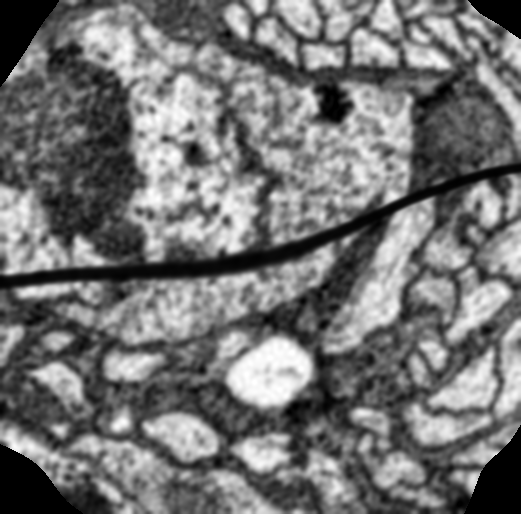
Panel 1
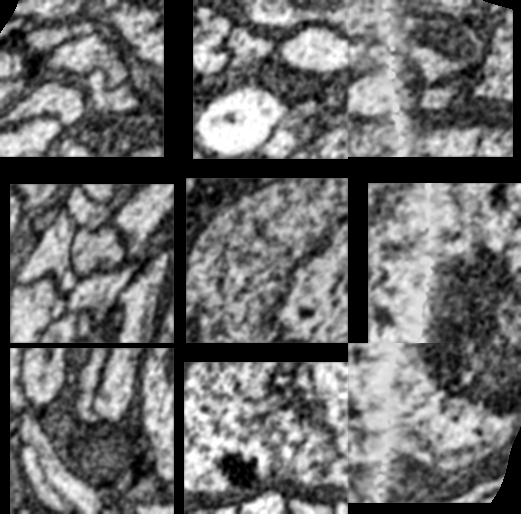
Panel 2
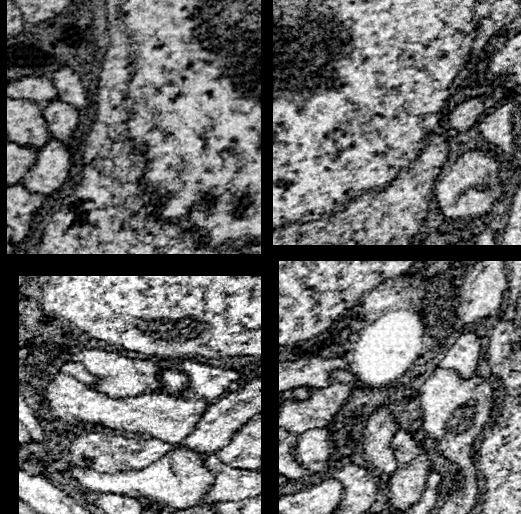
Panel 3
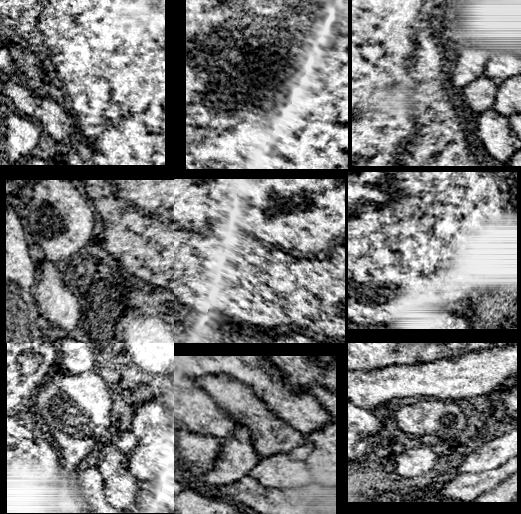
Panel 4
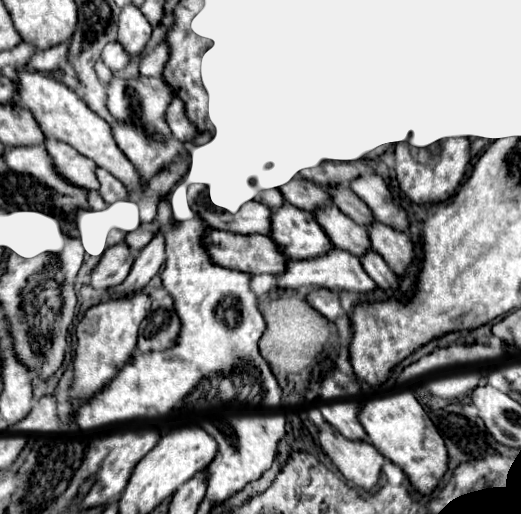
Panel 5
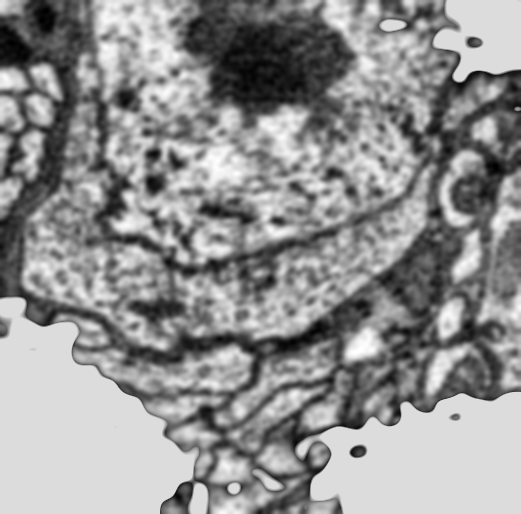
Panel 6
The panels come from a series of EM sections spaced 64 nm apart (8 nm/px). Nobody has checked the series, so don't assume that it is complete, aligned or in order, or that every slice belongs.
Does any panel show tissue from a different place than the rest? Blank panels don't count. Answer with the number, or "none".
5

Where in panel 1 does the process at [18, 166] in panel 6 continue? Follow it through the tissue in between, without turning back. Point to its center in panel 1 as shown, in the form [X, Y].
[320, 55]

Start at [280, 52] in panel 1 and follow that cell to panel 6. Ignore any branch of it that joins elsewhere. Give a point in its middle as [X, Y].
[41, 112]

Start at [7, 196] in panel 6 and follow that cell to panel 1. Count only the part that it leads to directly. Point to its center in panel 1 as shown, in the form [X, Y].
[369, 49]

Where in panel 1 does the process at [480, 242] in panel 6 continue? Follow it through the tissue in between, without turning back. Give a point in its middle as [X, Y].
[187, 438]

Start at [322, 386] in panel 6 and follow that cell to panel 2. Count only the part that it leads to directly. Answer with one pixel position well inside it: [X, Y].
[101, 249]

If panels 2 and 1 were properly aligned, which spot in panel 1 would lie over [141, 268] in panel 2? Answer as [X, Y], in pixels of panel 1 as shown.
[382, 276]

